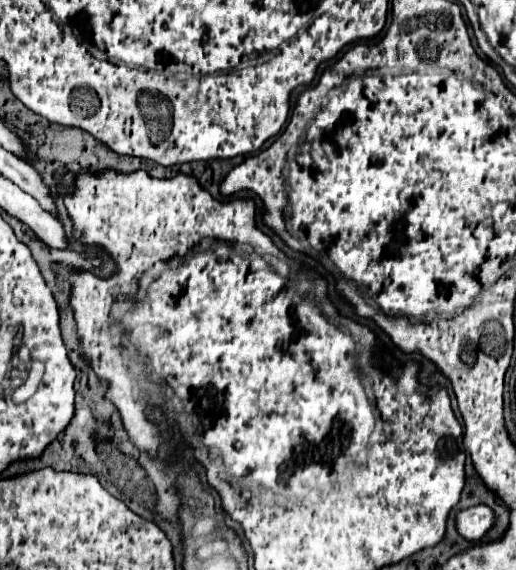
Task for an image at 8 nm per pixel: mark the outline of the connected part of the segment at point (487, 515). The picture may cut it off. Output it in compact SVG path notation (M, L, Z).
M476 505L456 515L456 529L468 541L480 541L496 525L496 513L488 505Z

